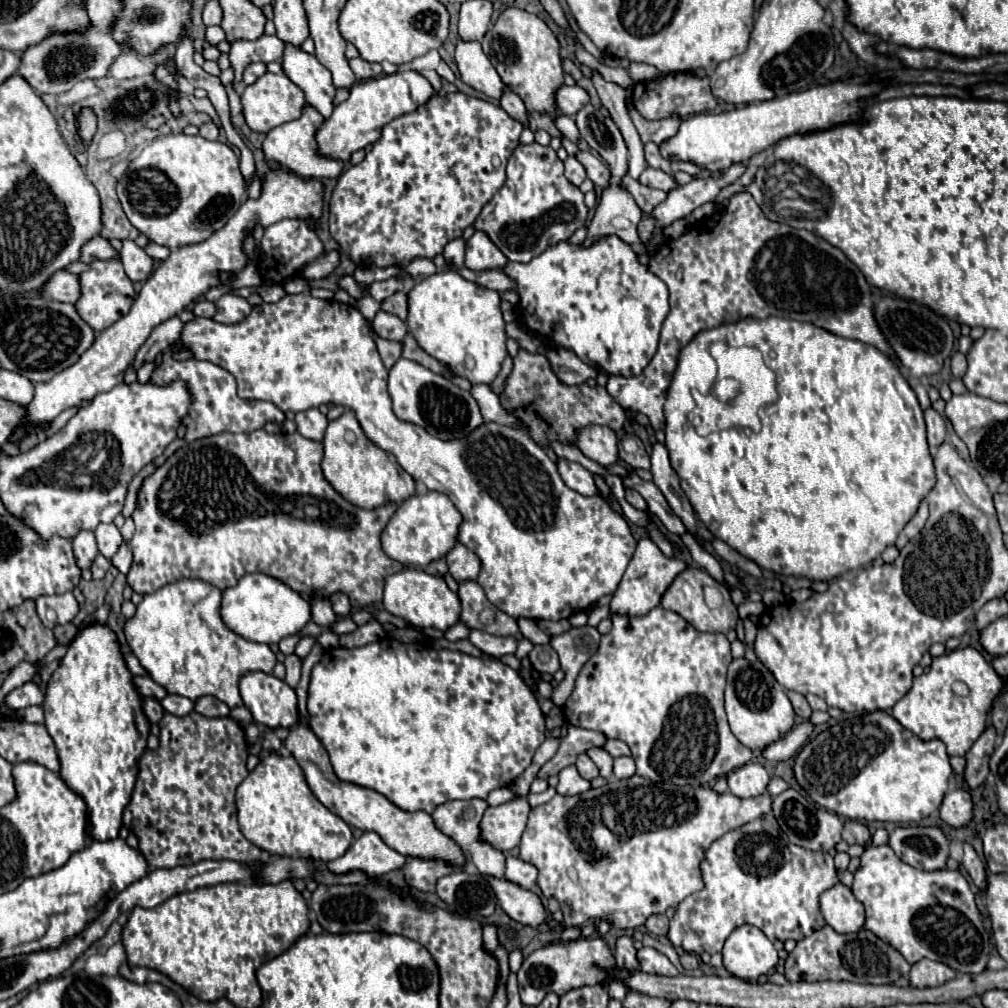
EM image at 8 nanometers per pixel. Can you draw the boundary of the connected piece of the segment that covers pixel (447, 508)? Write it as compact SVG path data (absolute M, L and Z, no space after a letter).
M427 492L425 496L411 496L397 508L387 528L383 530L381 534L383 550L389 558L401 564L425 568L429 562L447 556L447 552L457 544L459 526L461 526L461 514L457 512L457 508L453 508L447 496L441 496L441 492Z

